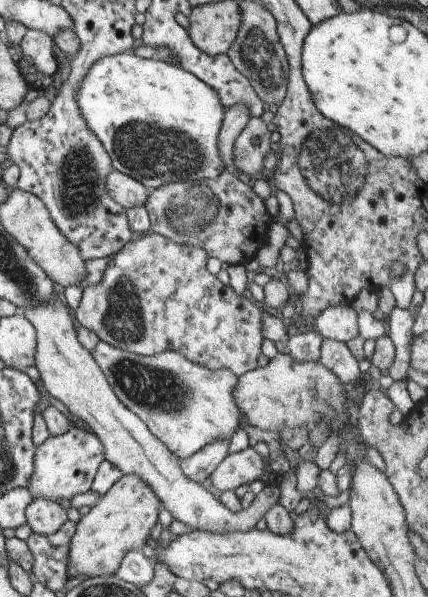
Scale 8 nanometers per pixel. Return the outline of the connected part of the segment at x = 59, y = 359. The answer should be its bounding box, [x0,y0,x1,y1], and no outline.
[21,290,278,534]

